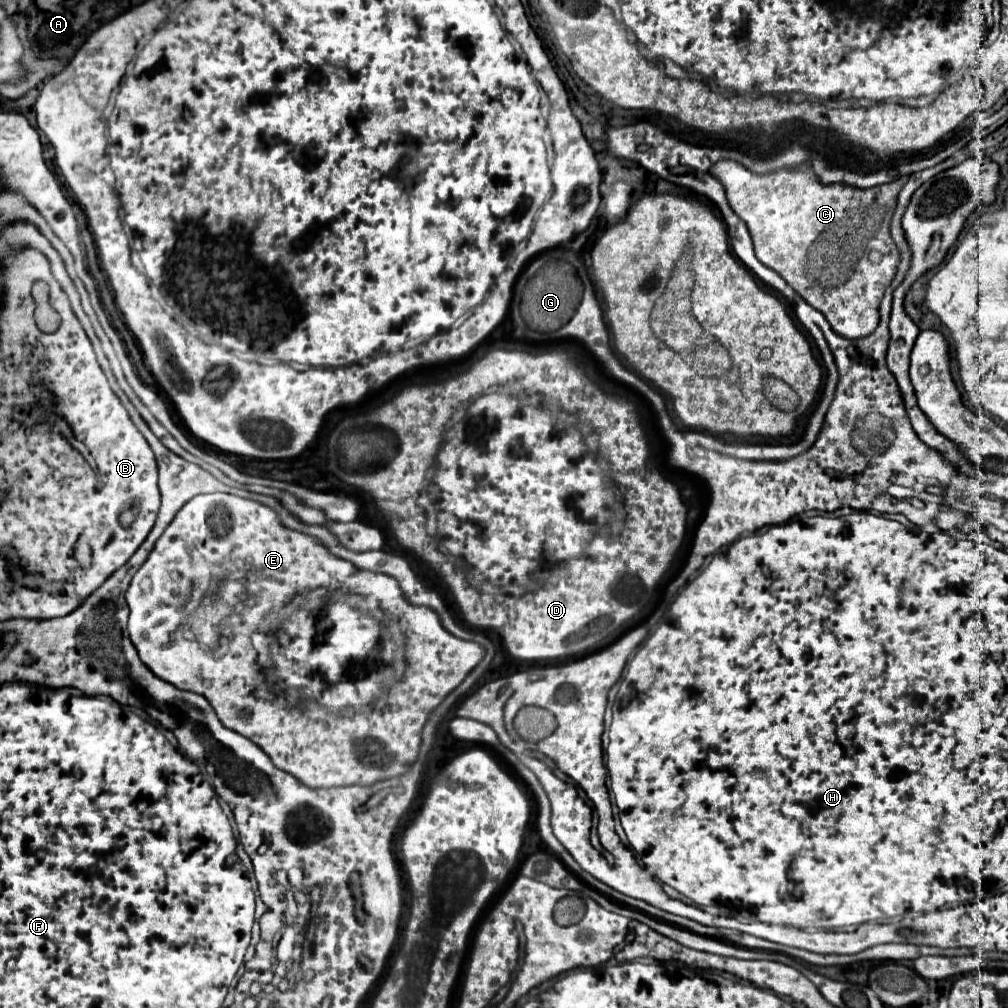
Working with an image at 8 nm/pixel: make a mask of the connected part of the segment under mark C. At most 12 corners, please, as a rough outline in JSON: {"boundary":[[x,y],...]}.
{"boundary":[[713,175],[757,259],[861,339],[895,277],[907,177]]}

